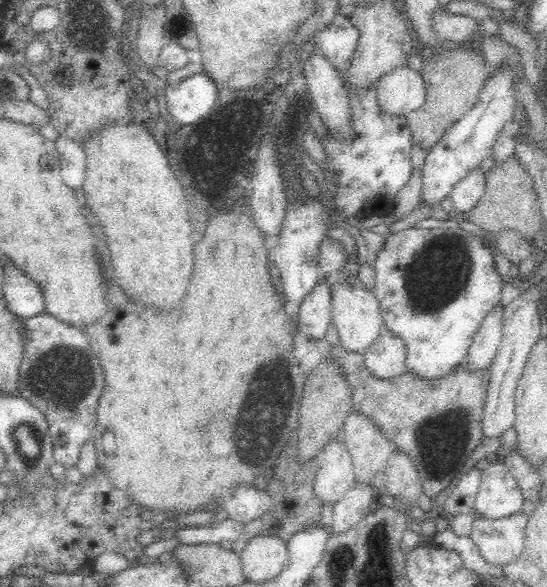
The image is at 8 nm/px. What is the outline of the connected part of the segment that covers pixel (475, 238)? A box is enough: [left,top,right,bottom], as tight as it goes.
[373,227,508,376]

